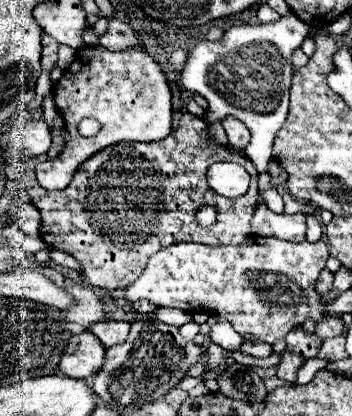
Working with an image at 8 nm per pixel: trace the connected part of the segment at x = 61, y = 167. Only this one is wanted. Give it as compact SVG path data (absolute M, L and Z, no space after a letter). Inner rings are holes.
M82 46L80 50L76 50L76 58L70 64L70 68L64 72L64 76L54 86L54 102L58 106L60 116L66 122L66 132L70 140L66 142L60 156L56 156L54 160L40 162L36 166L38 184L46 190L64 190L70 178L74 176L76 168L106 146L112 146L118 142L156 142L156 140L164 140L170 134L170 122L172 122L170 84L166 80L162 66L140 46L128 48L124 52L110 52L104 46ZM86 116L96 118L102 124L102 130L92 138L84 138L78 134L78 122Z

